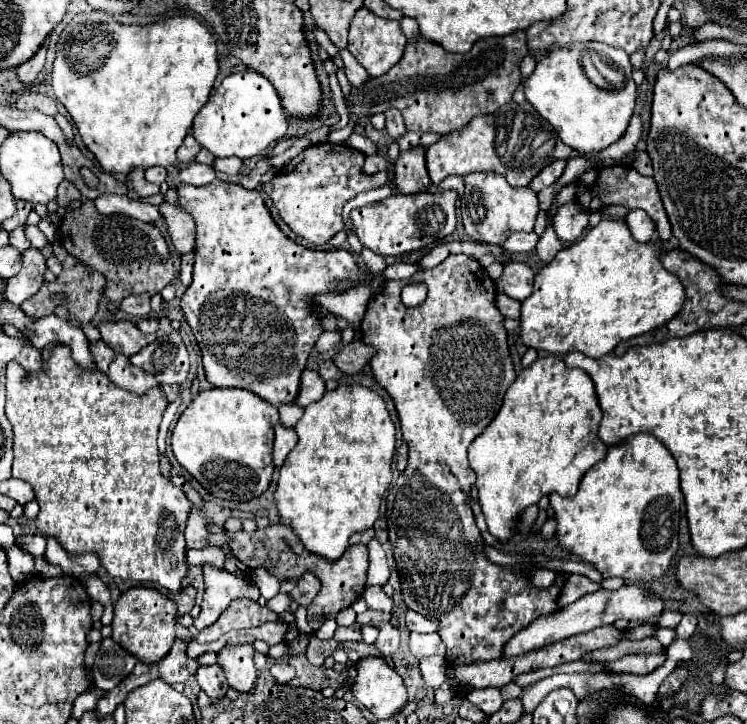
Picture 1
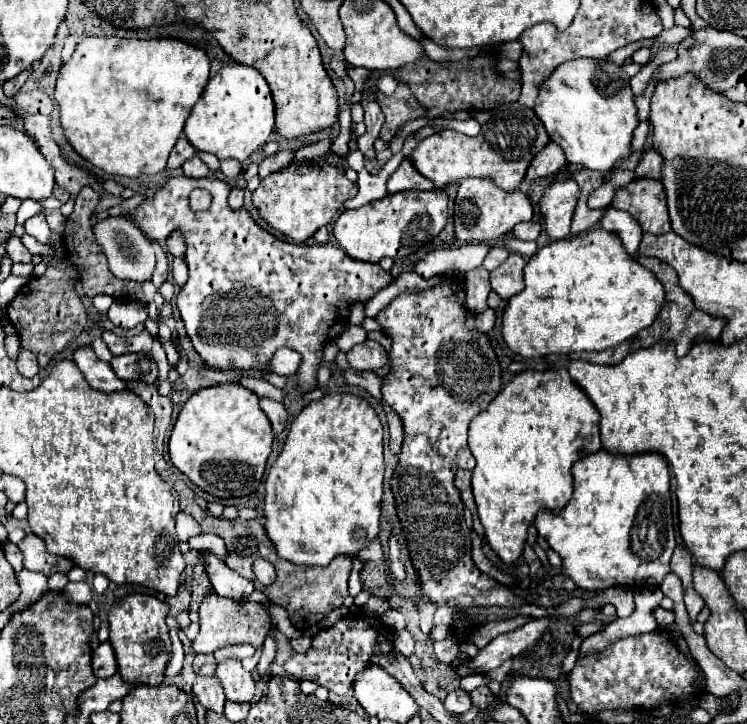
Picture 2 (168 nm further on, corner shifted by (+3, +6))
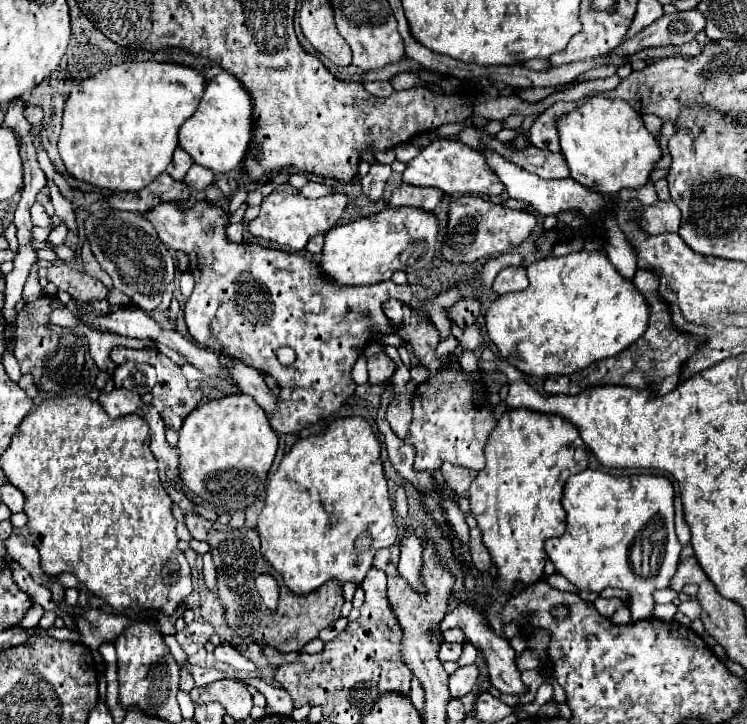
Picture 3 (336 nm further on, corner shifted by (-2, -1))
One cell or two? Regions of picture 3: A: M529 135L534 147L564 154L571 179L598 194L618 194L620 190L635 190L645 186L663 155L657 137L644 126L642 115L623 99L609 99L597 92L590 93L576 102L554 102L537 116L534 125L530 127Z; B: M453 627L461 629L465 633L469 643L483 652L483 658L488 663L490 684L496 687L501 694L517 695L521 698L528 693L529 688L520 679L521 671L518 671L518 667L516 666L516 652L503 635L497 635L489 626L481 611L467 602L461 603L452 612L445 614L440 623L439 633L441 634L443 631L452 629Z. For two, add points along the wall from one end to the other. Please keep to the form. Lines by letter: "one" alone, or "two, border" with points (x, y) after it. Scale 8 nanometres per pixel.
A: two, border (598, 93), (589, 96), (580, 105), (565, 112), (556, 120), (556, 132), (561, 151)
B: one

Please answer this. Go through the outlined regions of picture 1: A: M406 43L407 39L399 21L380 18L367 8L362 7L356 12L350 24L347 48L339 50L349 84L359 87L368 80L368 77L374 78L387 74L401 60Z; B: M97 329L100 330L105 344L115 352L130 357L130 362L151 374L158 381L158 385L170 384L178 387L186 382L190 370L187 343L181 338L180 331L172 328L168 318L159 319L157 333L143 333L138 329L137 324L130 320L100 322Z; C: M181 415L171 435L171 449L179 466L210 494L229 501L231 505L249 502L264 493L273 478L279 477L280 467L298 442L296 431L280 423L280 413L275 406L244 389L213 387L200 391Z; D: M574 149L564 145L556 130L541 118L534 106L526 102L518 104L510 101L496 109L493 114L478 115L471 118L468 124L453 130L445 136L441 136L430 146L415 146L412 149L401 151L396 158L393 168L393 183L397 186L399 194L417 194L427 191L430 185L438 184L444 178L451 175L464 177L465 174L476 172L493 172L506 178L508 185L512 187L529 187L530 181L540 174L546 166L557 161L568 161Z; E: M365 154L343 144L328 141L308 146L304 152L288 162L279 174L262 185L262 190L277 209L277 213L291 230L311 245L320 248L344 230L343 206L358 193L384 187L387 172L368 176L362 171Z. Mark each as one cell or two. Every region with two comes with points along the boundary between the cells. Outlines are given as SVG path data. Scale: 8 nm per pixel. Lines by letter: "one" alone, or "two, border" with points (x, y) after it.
A: two, border (347, 46), (349, 52), (369, 76)
B: two, border (157, 333), (152, 341), (130, 357)
C: two, border (279, 423), (273, 428), (274, 437), (271, 457), (274, 477)
D: two, border (427, 147), (425, 150), (425, 168), (432, 183)
E: one

